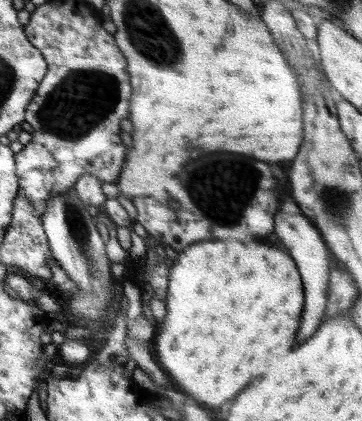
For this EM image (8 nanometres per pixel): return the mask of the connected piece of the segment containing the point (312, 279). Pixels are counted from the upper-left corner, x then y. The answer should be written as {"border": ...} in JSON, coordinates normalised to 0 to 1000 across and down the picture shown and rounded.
{"border":[[[787,482],[762,504],[754,523],[757,551],[768,561],[768,568],[796,589],[807,615],[823,629],[834,667],[840,667],[840,701],[845,701],[840,734],[845,739],[834,743],[829,786],[823,786],[823,800],[818,800],[818,815],[829,815],[840,805],[856,805],[895,758],[912,653],[906,648],[906,639],[912,639],[906,629],[912,629],[912,606],[917,601],[909,596],[903,580],[895,577],[892,561],[878,549],[878,542],[862,527],[859,513],[837,494]]]}

